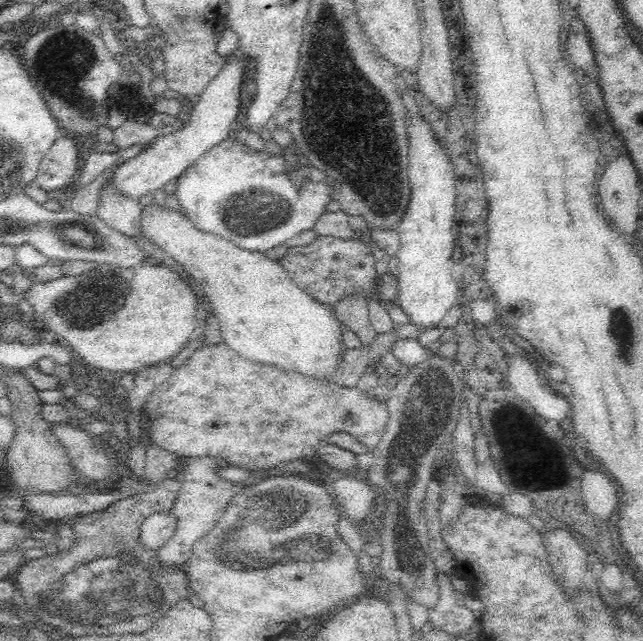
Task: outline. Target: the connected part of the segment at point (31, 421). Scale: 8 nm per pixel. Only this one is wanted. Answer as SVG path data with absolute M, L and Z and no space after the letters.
M8 368L8 376L1 380L7 386L7 397L11 400L12 414L9 416L16 427L16 434L4 455L5 470L12 486L28 493L60 494L68 492L66 488L77 480L73 473L68 453L62 443L52 433L48 423L40 417L40 392L24 379L18 369Z

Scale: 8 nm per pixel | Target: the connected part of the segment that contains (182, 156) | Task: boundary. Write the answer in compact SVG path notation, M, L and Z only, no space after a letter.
M237 50L226 58L229 58L229 61L222 65L222 70L208 84L208 88L204 89L204 94L200 94L200 102L192 108L184 128L172 131L168 136L160 136L149 148L119 164L101 189L114 189L117 194L140 202L141 197L149 192L154 193L164 184L177 179L195 160L228 138L230 126L238 114L244 62L241 62L243 54Z

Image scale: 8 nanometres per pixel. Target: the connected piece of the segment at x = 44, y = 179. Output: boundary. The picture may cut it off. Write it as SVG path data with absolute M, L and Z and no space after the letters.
M62 133L39 164L34 180L44 191L57 190L73 182L78 166L78 146L72 135Z

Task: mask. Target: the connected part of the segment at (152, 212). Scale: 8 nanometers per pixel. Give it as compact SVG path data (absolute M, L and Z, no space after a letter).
M153 201L148 208L142 207L141 231L143 236L182 264L186 273L189 272L190 280L206 295L209 313L219 320L221 335L228 348L252 362L274 364L284 372L298 372L308 378L334 383L339 360L348 349L342 341L341 323L332 309L320 304L292 281L282 265L261 252L249 251L216 234L204 233L195 228L188 217L166 205L158 207Z

